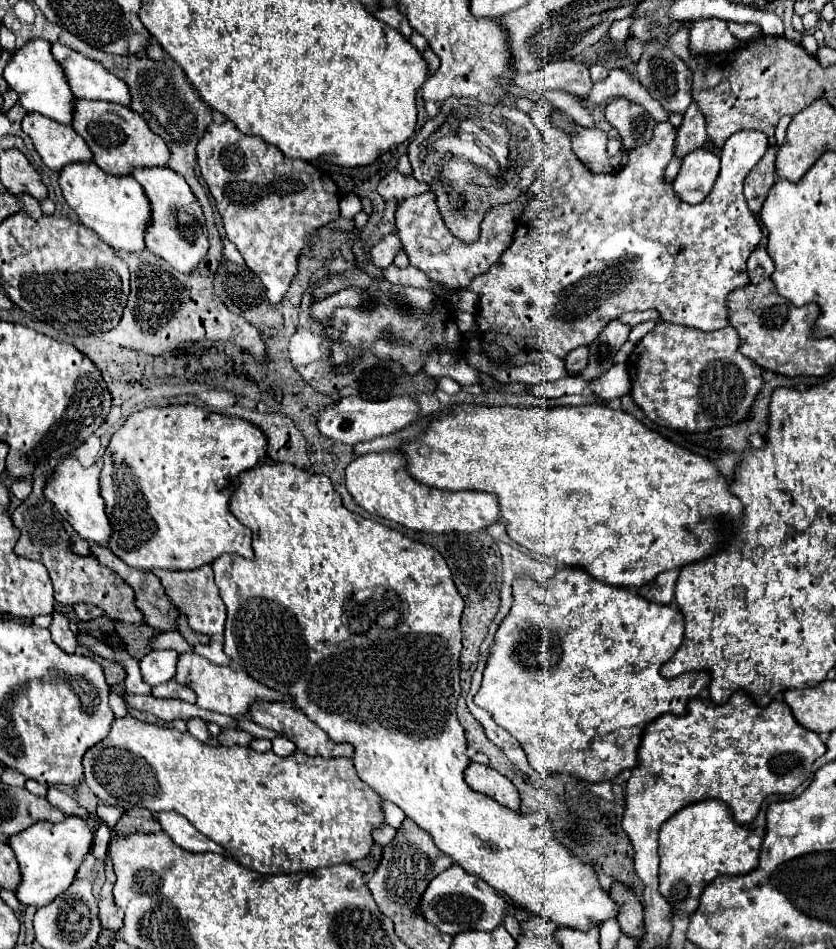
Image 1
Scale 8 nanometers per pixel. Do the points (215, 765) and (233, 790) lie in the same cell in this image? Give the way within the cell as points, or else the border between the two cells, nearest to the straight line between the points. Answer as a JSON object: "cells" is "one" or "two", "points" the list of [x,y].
{"cells":"one","points":[[229,781]]}

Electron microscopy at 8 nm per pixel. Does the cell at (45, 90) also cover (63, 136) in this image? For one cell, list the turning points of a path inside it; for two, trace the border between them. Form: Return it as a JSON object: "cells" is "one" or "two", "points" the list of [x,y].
{"cells":"two","points":[[28,113],[37,113],[37,115],[52,118],[52,120],[57,120],[60,124],[67,124],[69,127],[72,127]]}

